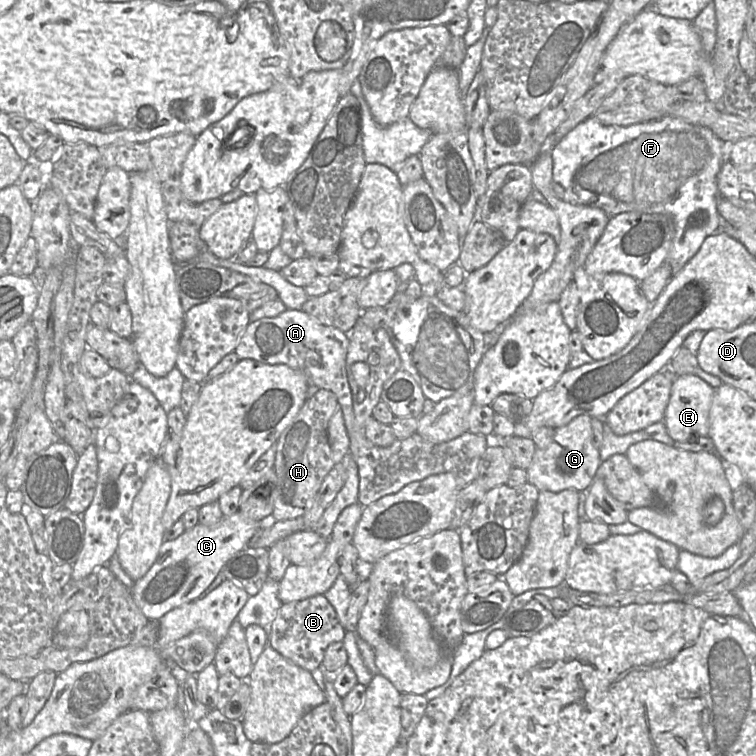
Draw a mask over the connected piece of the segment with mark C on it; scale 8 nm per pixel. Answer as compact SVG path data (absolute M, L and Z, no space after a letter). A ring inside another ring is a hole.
M237 512L223 517L213 525L197 524L190 529L186 529L183 534L174 540L165 539L154 564L142 578L134 581L130 587L135 603L146 617L158 621L170 610L197 600L204 595L206 589L235 554L248 547L249 541L261 528L268 527L276 521L278 520L274 519L272 514L256 521L241 512Z

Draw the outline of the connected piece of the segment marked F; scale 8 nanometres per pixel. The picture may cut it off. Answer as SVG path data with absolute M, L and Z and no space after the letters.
M671 115L630 126L606 126L592 116L555 144L551 155L553 182L564 188L565 202L597 207L611 217L624 212L671 216L675 235L666 263L674 274L696 255L708 236L720 231L717 177L727 160L727 144L709 128Z

